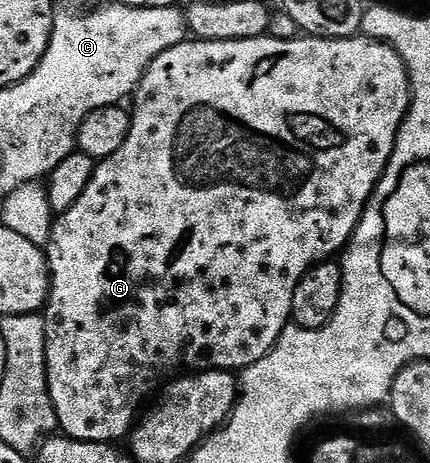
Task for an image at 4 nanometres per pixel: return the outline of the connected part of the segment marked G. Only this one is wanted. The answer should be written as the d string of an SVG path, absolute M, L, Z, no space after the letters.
M269 34L260 38L229 40L228 42L212 42L211 40L187 38L182 43L172 46L172 50L164 50L164 54L156 57L148 66L148 70L138 84L137 91L132 96L134 108L132 107L132 115L130 117L128 140L120 146L120 150L116 150L112 154L112 158L101 161L95 167L92 174L92 182L88 182L88 190L84 190L84 194L80 194L80 198L76 198L76 206L72 206L67 212L61 213L55 219L50 242L44 248L50 266L50 298L44 309L47 330L47 384L50 387L50 396L54 403L57 427L65 435L69 436L71 440L83 440L93 444L108 445L118 442L114 440L125 441L136 427L134 419L137 418L138 411L142 408L142 403L158 387L161 389L171 378L177 377L179 374L189 373L191 370L195 373L212 371L237 373L243 368L260 362L260 358L267 356L276 347L282 332L291 323L292 298L294 297L296 286L304 278L304 274L309 272L315 264L337 257L349 244L351 236L354 235L355 230L358 228L362 212L369 204L370 197L374 195L374 188L381 182L388 162L392 158L394 143L398 141L398 131L402 123L406 121L406 113L410 111L411 99L410 75L400 58L400 54L396 54L396 50L392 45L383 44L380 40L371 40L361 34L349 36L343 40L327 40L325 38L278 40Z

